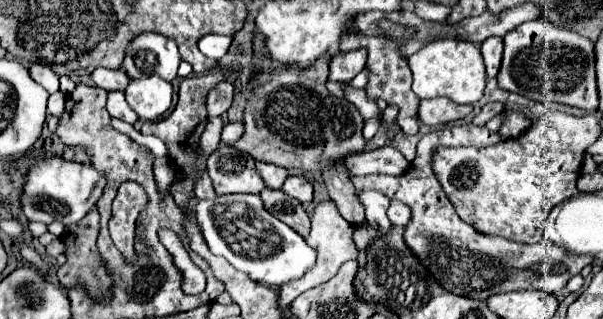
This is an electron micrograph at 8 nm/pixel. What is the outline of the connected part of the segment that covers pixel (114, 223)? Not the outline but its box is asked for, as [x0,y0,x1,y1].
[111,183,147,259]

